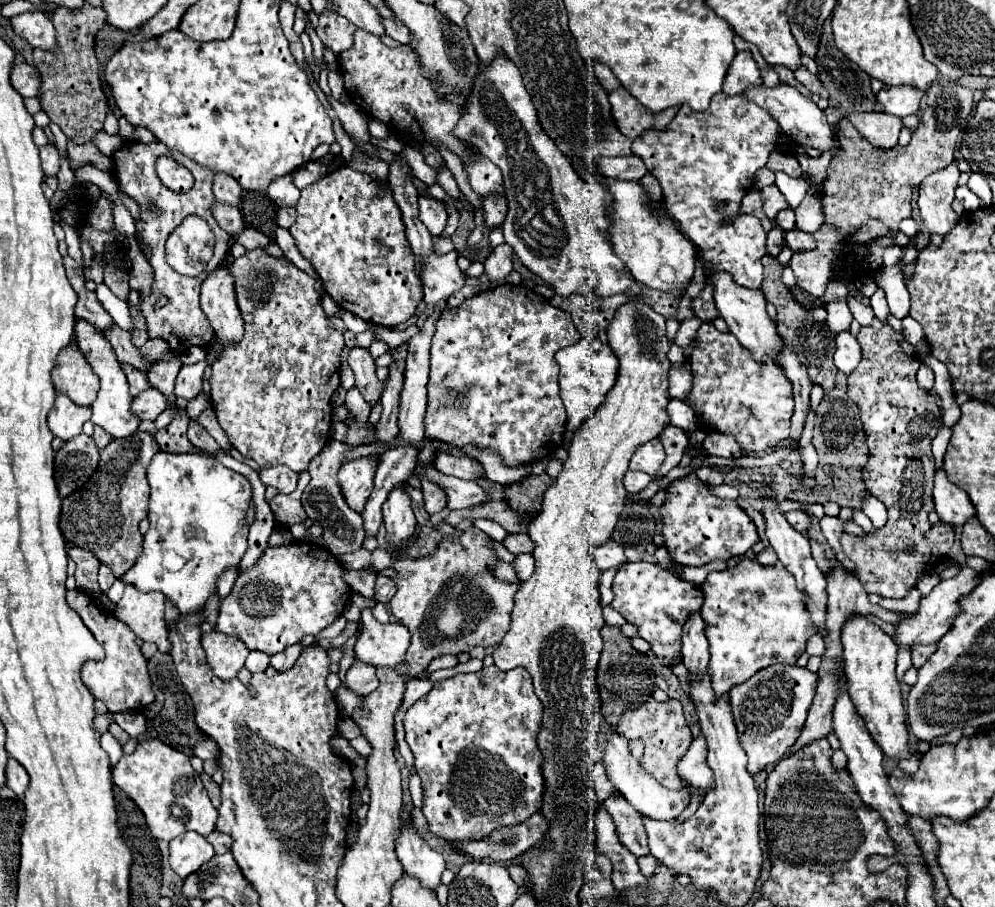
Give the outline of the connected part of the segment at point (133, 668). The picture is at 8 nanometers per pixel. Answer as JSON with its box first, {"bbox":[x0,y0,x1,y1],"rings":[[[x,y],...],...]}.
{"bbox":[65,590,155,712],"rings":[[[67,590],[65,600],[81,616],[93,636],[105,646],[107,656],[103,662],[89,662],[81,668],[81,680],[91,690],[91,694],[97,700],[103,700],[109,712],[141,712],[143,708],[153,704],[155,694],[147,674],[147,660],[141,654],[141,648],[135,644],[135,634],[125,624],[119,624],[119,620],[115,620],[111,612],[99,610],[97,604],[81,590]]]}

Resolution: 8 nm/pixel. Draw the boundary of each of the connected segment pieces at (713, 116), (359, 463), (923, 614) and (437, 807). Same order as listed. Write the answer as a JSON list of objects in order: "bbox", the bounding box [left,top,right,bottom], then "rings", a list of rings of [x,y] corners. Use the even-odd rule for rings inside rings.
[{"bbox":[631,92,779,288],"rings":[[[717,92],[717,94],[711,98],[709,108],[703,110],[703,112],[695,112],[695,110],[691,110],[687,104],[683,104],[681,110],[679,110],[679,114],[669,122],[669,126],[667,126],[665,130],[647,130],[647,132],[643,132],[641,136],[637,136],[637,138],[633,140],[633,146],[631,146],[633,154],[639,156],[639,158],[645,162],[647,170],[649,170],[649,172],[657,178],[657,182],[661,184],[661,190],[663,190],[663,212],[665,212],[671,220],[675,220],[675,222],[679,224],[679,230],[683,232],[683,236],[685,236],[687,240],[691,240],[691,242],[697,246],[699,258],[707,264],[707,276],[711,276],[711,274],[715,274],[715,272],[727,272],[727,274],[731,274],[731,278],[733,278],[739,286],[745,286],[745,288],[759,288],[759,286],[761,286],[761,282],[763,282],[761,258],[767,254],[767,250],[765,250],[767,232],[763,230],[759,218],[755,218],[755,216],[751,216],[751,214],[741,214],[741,212],[739,212],[739,204],[741,204],[741,198],[745,196],[747,188],[751,186],[751,182],[753,182],[753,178],[755,178],[755,172],[767,164],[767,158],[769,158],[769,154],[775,150],[777,142],[779,142],[779,124],[775,122],[775,118],[773,118],[767,110],[763,110],[763,108],[759,108],[757,104],[749,102],[745,96],[727,96],[725,92]],[[727,218],[733,218],[731,224],[723,224]]]},{"bbox":[337,456,375,512],"rings":[[[365,456],[353,462],[345,462],[337,472],[337,482],[347,506],[355,512],[363,512],[371,494],[375,478],[375,460]]]},{"bbox":[895,566,979,646],"rings":[[[969,566],[961,568],[961,572],[955,576],[955,578],[949,578],[949,580],[941,580],[931,594],[923,596],[921,598],[921,604],[919,604],[919,610],[917,614],[913,614],[911,618],[907,620],[901,620],[895,624],[895,632],[897,632],[897,638],[903,646],[911,646],[911,644],[931,644],[931,642],[937,642],[943,638],[943,634],[947,634],[947,630],[951,628],[957,612],[959,612],[959,600],[967,594],[973,592],[973,588],[979,584],[979,574],[977,572],[971,572]]]},{"bbox":[405,666,543,840],"rings":[[[489,666],[489,670],[483,668],[481,672],[475,672],[475,674],[457,674],[453,678],[439,680],[433,684],[429,694],[419,698],[407,710],[407,718],[405,718],[405,734],[407,736],[405,738],[407,738],[409,748],[415,754],[415,766],[417,766],[419,778],[423,782],[423,794],[425,794],[423,814],[425,814],[425,818],[429,822],[429,830],[433,834],[437,834],[445,840],[481,840],[483,836],[487,836],[487,832],[493,832],[497,826],[519,824],[539,810],[539,800],[543,794],[543,776],[539,776],[541,756],[539,756],[539,748],[535,744],[535,732],[539,732],[539,716],[541,716],[539,698],[533,692],[531,676],[527,676],[527,670],[515,668],[511,672],[499,672],[495,666]]]}]

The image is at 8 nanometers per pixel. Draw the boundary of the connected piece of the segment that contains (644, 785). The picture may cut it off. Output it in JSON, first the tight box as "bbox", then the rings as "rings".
{"bbox":[599,722,689,820],"rings":[[[605,722],[601,726],[599,732],[599,746],[603,746],[603,760],[607,766],[607,774],[609,780],[619,788],[619,792],[625,796],[625,800],[639,810],[643,816],[651,818],[651,820],[673,820],[677,818],[687,806],[689,806],[689,790],[667,790],[663,786],[659,786],[657,780],[653,780],[651,774],[647,774],[639,762],[629,754],[629,746],[627,746],[627,738],[619,736],[617,732],[613,732]]]}

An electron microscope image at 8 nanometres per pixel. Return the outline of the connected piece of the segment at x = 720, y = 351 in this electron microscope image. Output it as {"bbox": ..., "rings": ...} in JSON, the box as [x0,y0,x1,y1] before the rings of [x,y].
{"bbox":[687,324,793,452],"rings":[[[701,324],[697,332],[697,346],[691,354],[693,368],[693,388],[687,404],[695,410],[699,422],[711,430],[731,434],[745,452],[765,452],[769,448],[779,446],[789,436],[789,420],[793,416],[793,392],[791,382],[785,372],[777,364],[759,364],[751,360],[751,352],[745,352],[741,344],[737,344],[731,332],[717,332],[713,324]]]}

